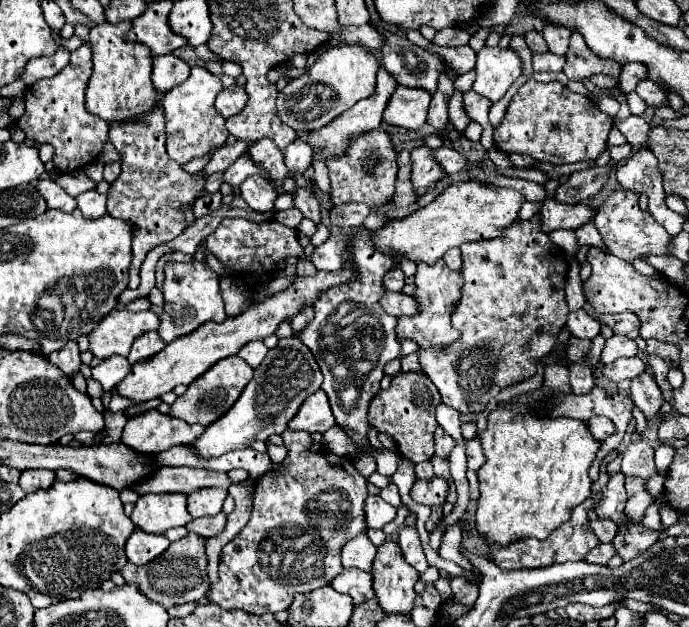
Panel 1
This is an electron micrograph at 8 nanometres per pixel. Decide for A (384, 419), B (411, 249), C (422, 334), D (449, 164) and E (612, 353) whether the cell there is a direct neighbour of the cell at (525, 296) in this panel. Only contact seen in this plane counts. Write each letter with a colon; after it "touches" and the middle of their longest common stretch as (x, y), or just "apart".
A: touches (433, 384)
B: touches (490, 238)
C: touches (451, 320)
D: apart
E: apart

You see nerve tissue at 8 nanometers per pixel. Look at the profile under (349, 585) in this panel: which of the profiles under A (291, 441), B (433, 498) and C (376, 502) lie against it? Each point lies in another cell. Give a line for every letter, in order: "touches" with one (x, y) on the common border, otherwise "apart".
A: touches (336, 576)
B: apart
C: apart

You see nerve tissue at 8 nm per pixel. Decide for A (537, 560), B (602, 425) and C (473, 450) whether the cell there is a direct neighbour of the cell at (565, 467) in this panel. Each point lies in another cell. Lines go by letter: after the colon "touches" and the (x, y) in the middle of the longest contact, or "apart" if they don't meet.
A: touches (553, 531)
B: touches (589, 431)
C: touches (484, 455)

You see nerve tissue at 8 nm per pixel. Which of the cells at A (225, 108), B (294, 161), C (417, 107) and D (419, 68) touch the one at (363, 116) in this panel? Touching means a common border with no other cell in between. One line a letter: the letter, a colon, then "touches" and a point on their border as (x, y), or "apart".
A: apart
B: touches (309, 148)
C: touches (386, 103)
D: touches (390, 75)

